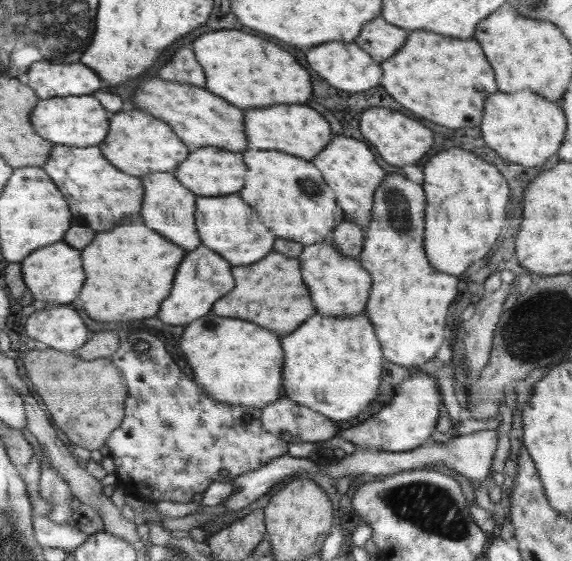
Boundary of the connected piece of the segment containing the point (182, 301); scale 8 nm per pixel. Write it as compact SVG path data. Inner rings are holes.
M200 245L187 255L188 261L184 261L184 265L180 267L180 277L176 279L176 289L172 291L172 297L168 297L168 301L164 303L164 309L160 311L162 321L170 325L188 325L190 321L206 315L214 305L214 301L220 299L220 281L222 281L222 297L234 287L234 279L230 273L232 265L226 259L220 259L218 253ZM220 267L222 267L222 279L220 279Z

